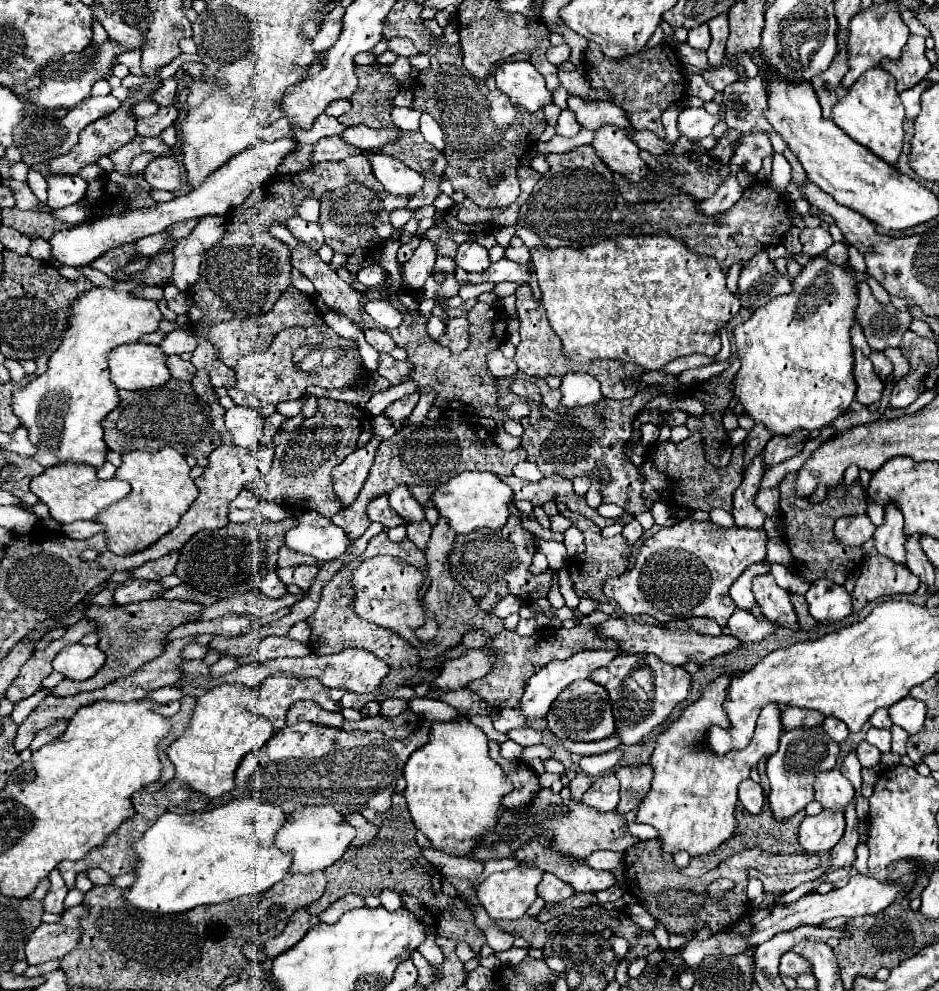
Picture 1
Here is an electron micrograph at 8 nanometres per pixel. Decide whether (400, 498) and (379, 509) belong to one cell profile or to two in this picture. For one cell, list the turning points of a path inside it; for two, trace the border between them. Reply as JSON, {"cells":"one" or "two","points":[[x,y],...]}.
{"cells":"two","points":[[388,495],[388,503],[391,505],[391,508],[401,518],[403,518],[406,524]]}

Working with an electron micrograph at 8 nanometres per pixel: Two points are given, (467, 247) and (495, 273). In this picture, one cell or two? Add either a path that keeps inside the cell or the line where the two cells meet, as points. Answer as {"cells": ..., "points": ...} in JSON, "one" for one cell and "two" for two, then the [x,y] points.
{"cells":"two","points":[[456,267],[463,268],[463,270],[466,270],[470,273],[481,273],[484,272],[492,263]]}

